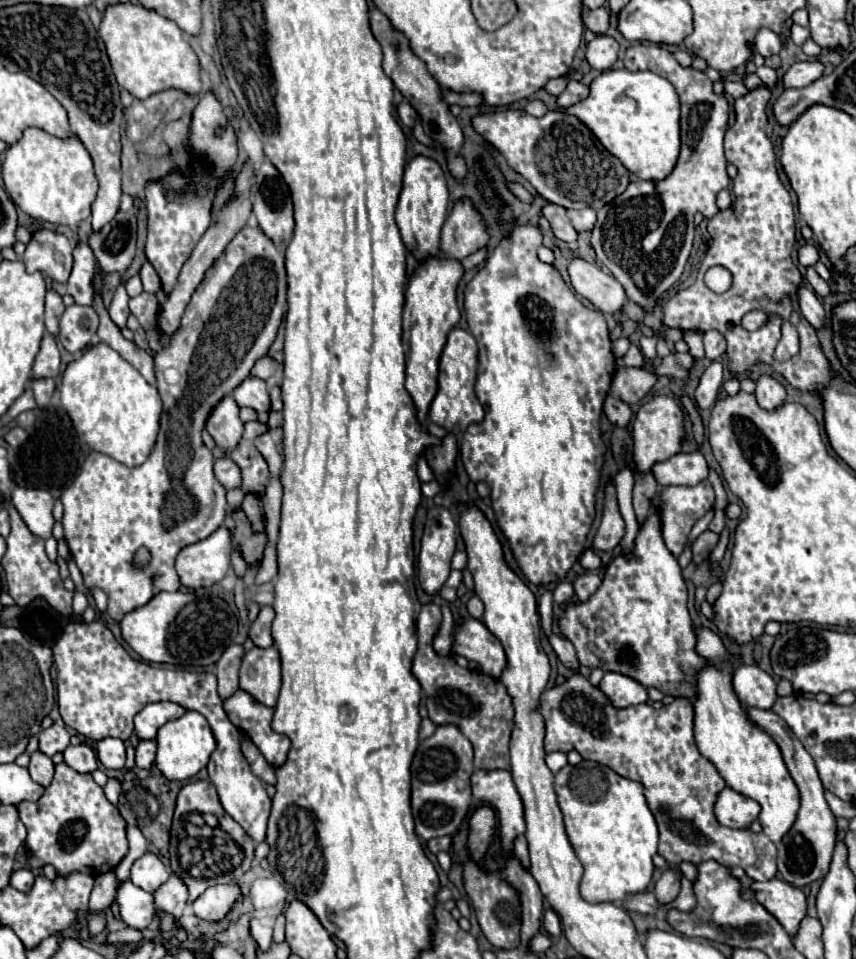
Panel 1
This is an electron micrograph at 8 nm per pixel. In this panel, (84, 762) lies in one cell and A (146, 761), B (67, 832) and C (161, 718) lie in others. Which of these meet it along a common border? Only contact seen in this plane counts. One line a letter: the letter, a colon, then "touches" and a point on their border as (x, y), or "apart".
A: apart
B: touches (74, 769)
C: apart

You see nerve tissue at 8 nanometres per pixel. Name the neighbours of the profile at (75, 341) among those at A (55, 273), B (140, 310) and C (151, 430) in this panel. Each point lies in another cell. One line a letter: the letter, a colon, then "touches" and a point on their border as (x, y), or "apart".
A: apart
B: apart
C: touches (85, 349)

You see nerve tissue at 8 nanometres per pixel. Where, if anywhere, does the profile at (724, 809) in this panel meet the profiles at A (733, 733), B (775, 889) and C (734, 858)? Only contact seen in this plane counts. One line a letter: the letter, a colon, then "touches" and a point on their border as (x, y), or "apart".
A: touches (747, 798)
B: apart
C: touches (716, 816)

